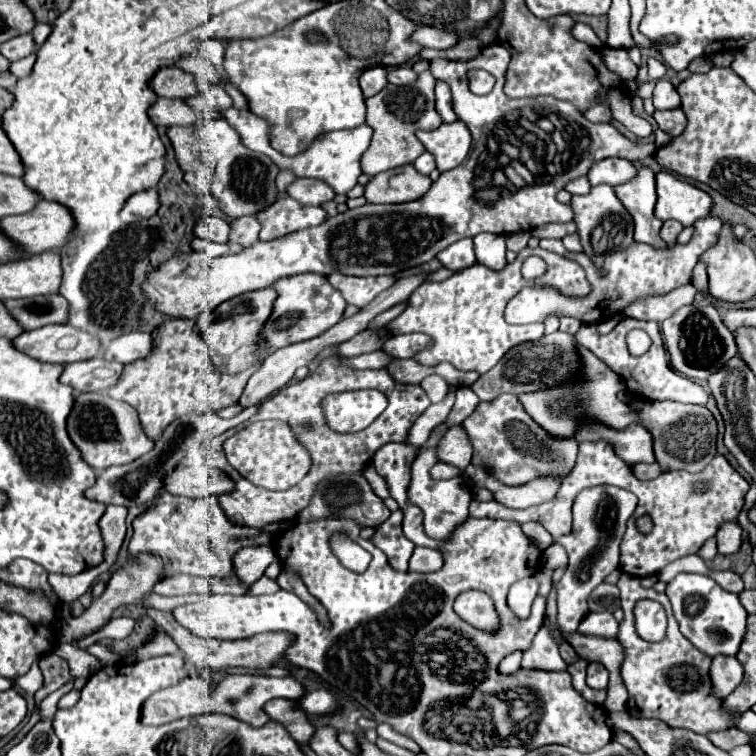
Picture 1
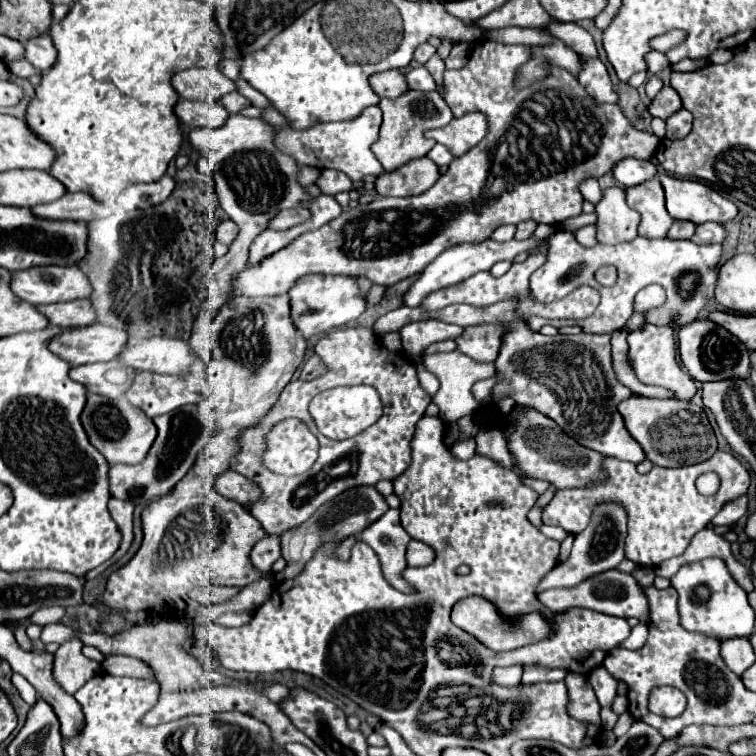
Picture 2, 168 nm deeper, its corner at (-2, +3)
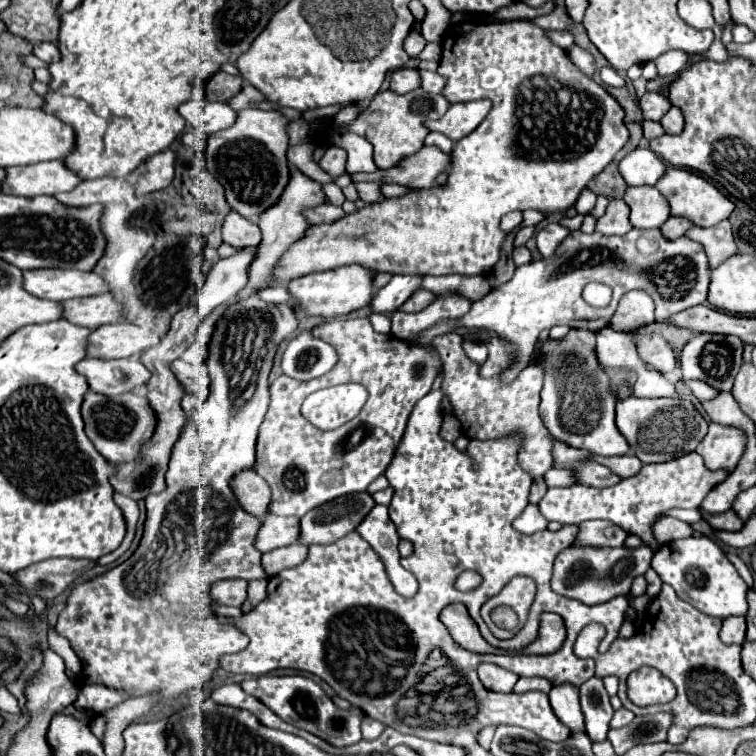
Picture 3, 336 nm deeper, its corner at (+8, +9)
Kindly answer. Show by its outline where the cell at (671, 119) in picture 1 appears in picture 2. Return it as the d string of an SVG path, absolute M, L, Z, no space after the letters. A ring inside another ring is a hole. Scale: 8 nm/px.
M686 109L676 111L676 115L672 115L666 121L666 127L668 127L668 133L666 133L668 139L684 139L692 131L692 115L690 115L690 111L686 111Z

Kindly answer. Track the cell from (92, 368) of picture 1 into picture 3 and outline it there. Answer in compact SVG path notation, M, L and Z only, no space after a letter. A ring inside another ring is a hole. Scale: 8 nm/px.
M84 357L76 371L86 377L88 387L102 395L120 395L146 385L152 373L134 359L92 359Z

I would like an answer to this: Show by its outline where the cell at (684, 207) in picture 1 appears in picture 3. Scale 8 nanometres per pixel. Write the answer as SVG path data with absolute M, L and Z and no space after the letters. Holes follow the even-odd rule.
M668 167L666 173L662 175L662 181L658 181L656 189L666 197L672 215L686 217L694 225L700 225L700 227L712 227L720 223L722 219L728 219L730 213L734 211L734 203L724 193L720 193L712 183L708 183L704 177L688 169Z

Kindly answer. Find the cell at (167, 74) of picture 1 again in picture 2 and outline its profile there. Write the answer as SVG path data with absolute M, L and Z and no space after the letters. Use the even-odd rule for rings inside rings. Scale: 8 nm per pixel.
M192 67L192 69L184 69L184 71L180 71L180 73L176 73L172 77L172 85L180 93L182 99L190 99L190 101L218 101L226 93L236 91L236 83L232 79L224 77L218 67Z

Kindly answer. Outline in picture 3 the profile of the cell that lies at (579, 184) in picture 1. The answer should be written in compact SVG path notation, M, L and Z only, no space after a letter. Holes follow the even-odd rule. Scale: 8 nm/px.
M584 189L576 201L576 211L580 215L588 215L592 209L594 209L594 203L596 203L596 195L590 191L590 189Z

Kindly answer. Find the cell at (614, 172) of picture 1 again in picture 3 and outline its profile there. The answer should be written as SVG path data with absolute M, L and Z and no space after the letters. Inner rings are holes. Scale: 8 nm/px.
M634 149L618 165L618 171L628 185L656 185L664 175L664 169L664 161L650 149Z

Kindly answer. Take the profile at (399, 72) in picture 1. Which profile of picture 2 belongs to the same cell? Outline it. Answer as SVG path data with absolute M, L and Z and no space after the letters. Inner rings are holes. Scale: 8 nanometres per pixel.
M416 67L412 71L406 73L408 85L410 89L418 89L418 91L436 91L436 81L434 77L428 73L426 67Z

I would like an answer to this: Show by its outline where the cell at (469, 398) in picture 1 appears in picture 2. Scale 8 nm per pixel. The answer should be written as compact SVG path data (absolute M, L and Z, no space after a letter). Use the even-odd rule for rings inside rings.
M490 377L490 379L486 379L486 381L478 381L478 383L472 387L472 393L474 393L474 397L476 397L478 401L480 401L480 399L486 399L486 397L490 397L494 385L496 385L496 377Z

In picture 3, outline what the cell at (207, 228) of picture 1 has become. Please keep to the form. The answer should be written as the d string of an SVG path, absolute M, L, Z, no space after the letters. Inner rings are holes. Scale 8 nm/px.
M230 211L222 223L222 241L232 247L254 247L260 241L260 227Z

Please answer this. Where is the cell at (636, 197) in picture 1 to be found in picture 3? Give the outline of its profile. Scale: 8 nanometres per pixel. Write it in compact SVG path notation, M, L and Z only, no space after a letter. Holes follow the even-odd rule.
M626 187L622 199L632 209L630 223L638 229L660 227L670 217L670 207L656 187Z

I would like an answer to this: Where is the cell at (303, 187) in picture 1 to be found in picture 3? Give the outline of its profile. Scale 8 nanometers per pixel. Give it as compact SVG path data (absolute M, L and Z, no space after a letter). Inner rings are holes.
M328 147L326 153L324 153L322 159L320 159L320 167L322 167L332 179L338 179L340 175L344 175L344 173L346 173L346 153L344 153L344 149Z

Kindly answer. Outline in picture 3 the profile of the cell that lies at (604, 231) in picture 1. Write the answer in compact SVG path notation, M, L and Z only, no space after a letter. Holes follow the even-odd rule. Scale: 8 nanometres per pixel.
M610 199L606 213L596 221L596 231L604 235L624 235L632 229L628 221L630 207L622 199Z

